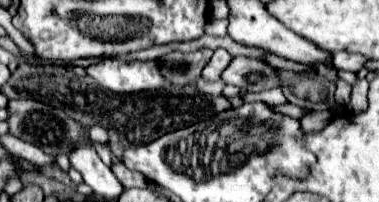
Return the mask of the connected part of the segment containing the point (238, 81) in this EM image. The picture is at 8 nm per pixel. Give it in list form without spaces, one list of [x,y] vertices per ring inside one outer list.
[[[232,58],[228,68],[220,76],[222,82],[234,84],[242,88],[244,92],[262,92],[266,88],[276,86],[276,76],[274,70],[264,64],[262,60],[252,60],[252,58]]]

